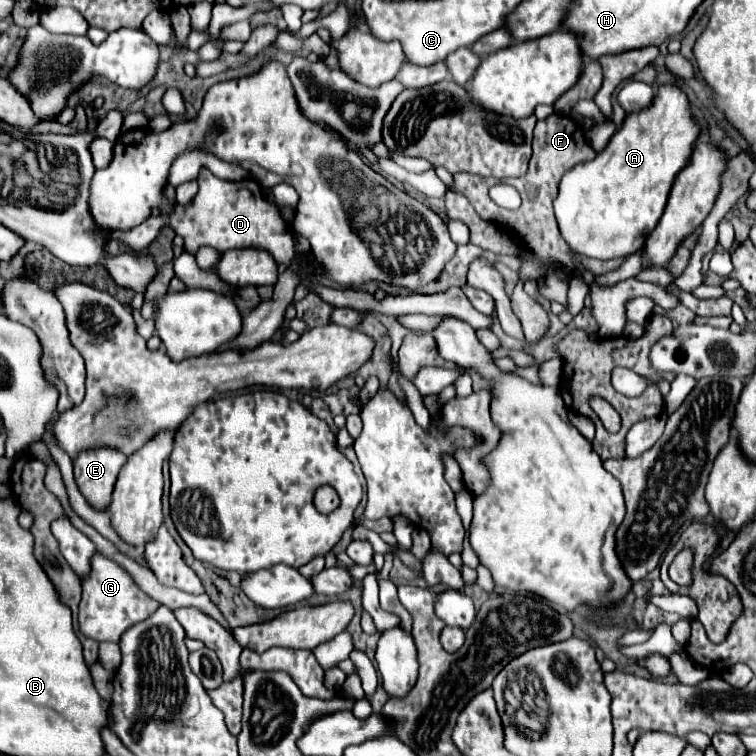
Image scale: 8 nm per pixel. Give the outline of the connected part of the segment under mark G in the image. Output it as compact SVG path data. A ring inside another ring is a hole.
M101 553L91 557L91 571L83 577L83 599L79 603L79 629L83 635L95 641L115 641L119 643L121 635L131 627L141 623L147 615L155 613L159 603L143 593L133 577L113 559L107 559Z

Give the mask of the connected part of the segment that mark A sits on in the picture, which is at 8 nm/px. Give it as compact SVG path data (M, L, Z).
M659 85L653 103L641 111L629 113L607 147L597 153L595 159L581 163L563 175L559 195L555 199L555 217L559 221L559 231L571 249L595 259L629 257L641 249L645 237L655 229L665 211L675 177L691 163L693 145L699 133L701 125L691 111L687 95L675 85Z

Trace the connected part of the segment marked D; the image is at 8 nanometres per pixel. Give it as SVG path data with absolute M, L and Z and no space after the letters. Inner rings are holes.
M202 168L198 175L199 193L191 205L187 205L187 207L175 205L175 211L171 215L149 217L135 229L129 229L125 233L119 233L119 230L115 231L113 237L121 237L133 251L143 251L157 237L161 225L167 223L175 229L177 235L181 235L185 239L185 249L189 253L197 253L197 249L203 245L215 247L219 251L261 247L265 251L271 251L279 265L289 265L291 257L295 257L293 255L295 253L293 251L293 235L287 229L279 209L265 199L265 191L261 189L261 185L251 177L243 179L239 183L223 181L223 179L209 174L209 171L205 169ZM203 171L207 171L204 178L201 177Z

